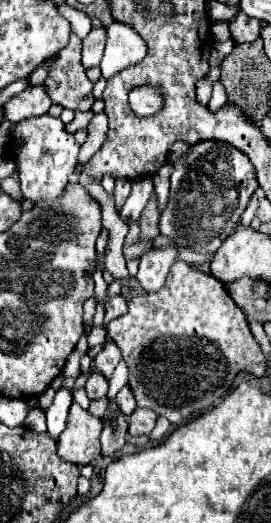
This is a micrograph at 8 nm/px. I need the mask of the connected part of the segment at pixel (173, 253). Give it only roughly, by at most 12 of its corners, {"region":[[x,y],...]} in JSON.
{"region":[[151,247],[139,257],[145,291],[163,287],[179,247]]}

